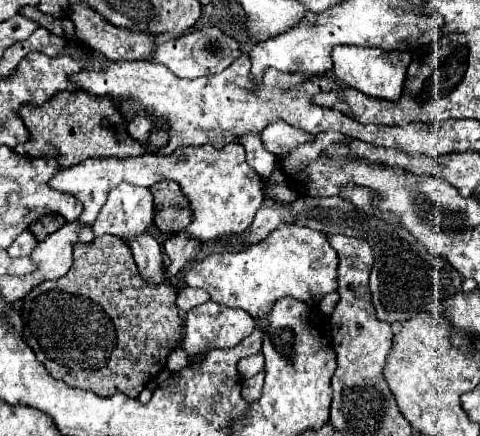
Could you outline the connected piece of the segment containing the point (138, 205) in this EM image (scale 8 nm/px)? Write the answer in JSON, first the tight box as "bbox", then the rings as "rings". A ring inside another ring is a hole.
{"bbox":[92,182,154,238],"rings":[[[122,182],[110,190],[106,204],[92,224],[92,232],[94,236],[112,234],[118,238],[130,238],[146,232],[152,224],[152,216],[154,208],[150,190]]]}

